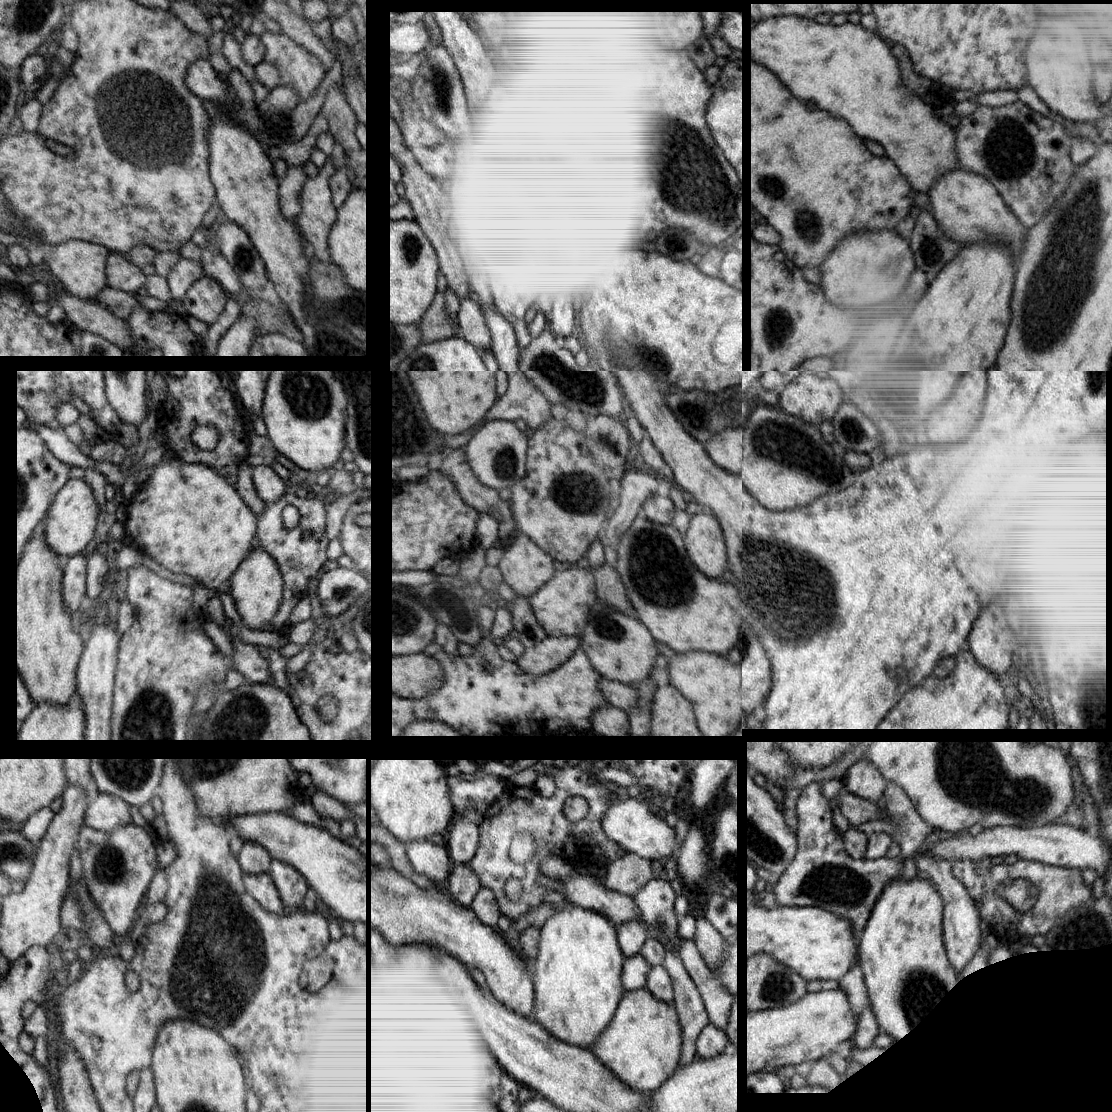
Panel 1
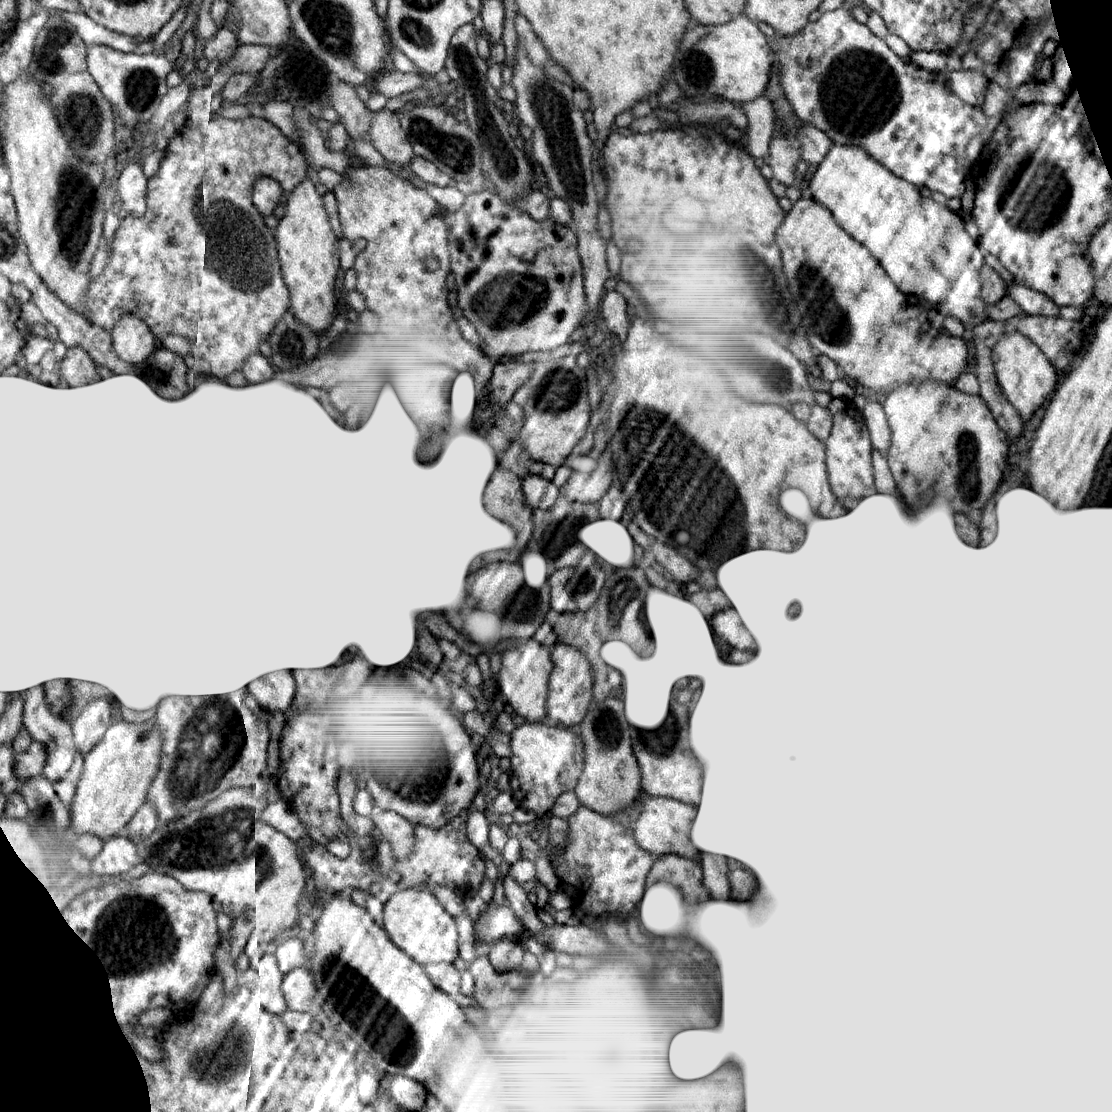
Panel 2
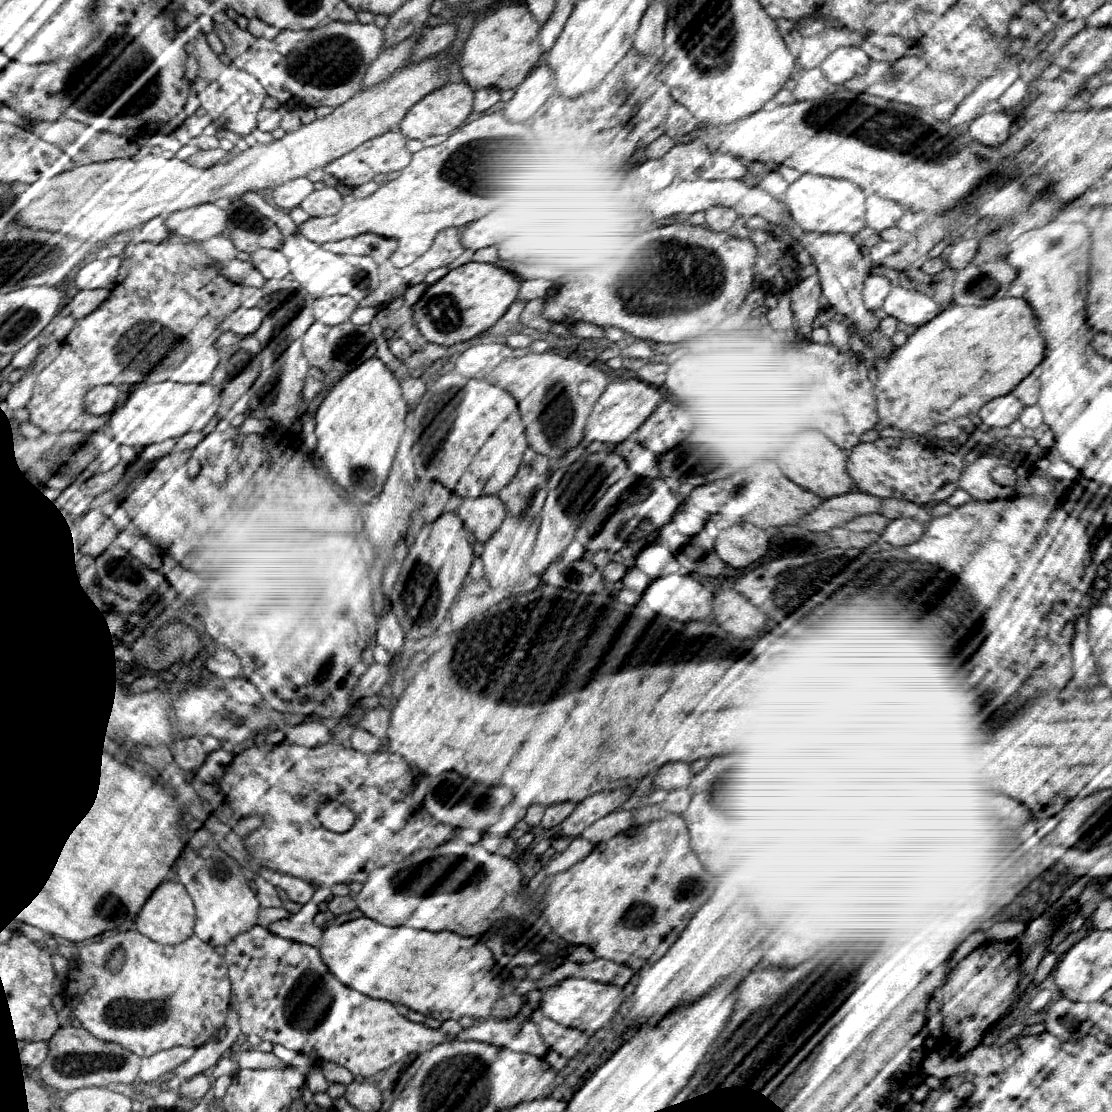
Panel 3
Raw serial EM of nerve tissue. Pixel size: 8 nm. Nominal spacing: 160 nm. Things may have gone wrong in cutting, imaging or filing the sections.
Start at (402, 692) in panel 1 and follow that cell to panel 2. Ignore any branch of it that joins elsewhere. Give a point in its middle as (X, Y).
(401, 833)

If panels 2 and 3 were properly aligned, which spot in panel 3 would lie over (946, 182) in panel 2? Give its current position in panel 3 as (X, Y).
(405, 1028)

